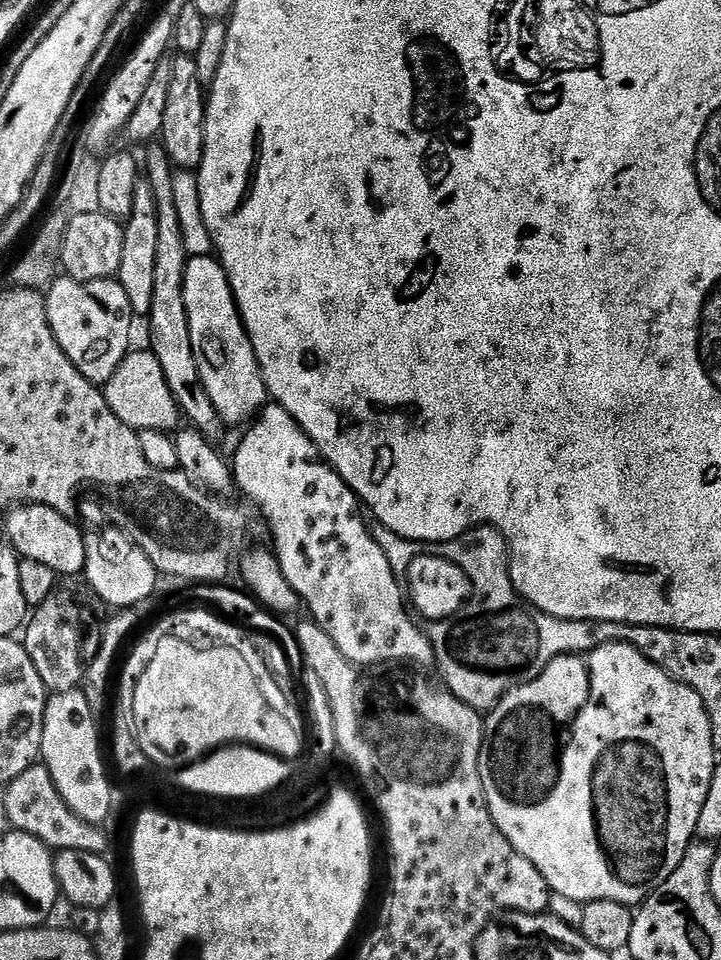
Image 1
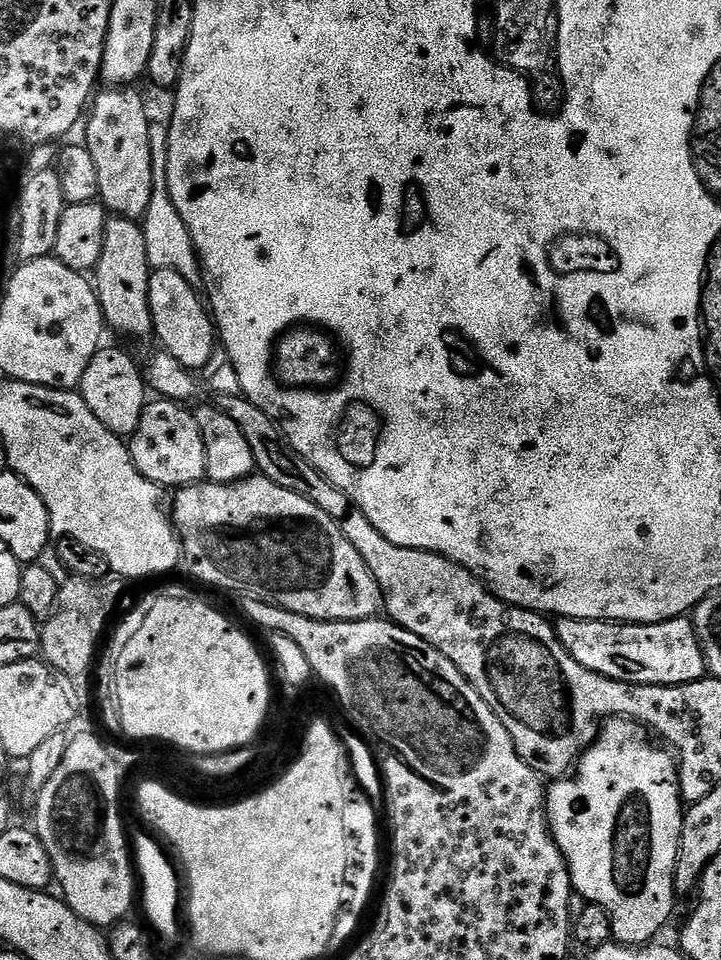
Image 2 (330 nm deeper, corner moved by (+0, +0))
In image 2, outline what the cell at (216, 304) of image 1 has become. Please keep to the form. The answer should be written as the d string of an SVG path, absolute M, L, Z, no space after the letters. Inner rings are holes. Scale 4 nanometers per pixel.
M155 270L150 278L150 314L155 339L160 339L159 347L169 352L182 366L189 370L203 370L210 358L218 350L218 333L216 325L202 299L201 293L182 278L182 274L174 274L174 270Z

